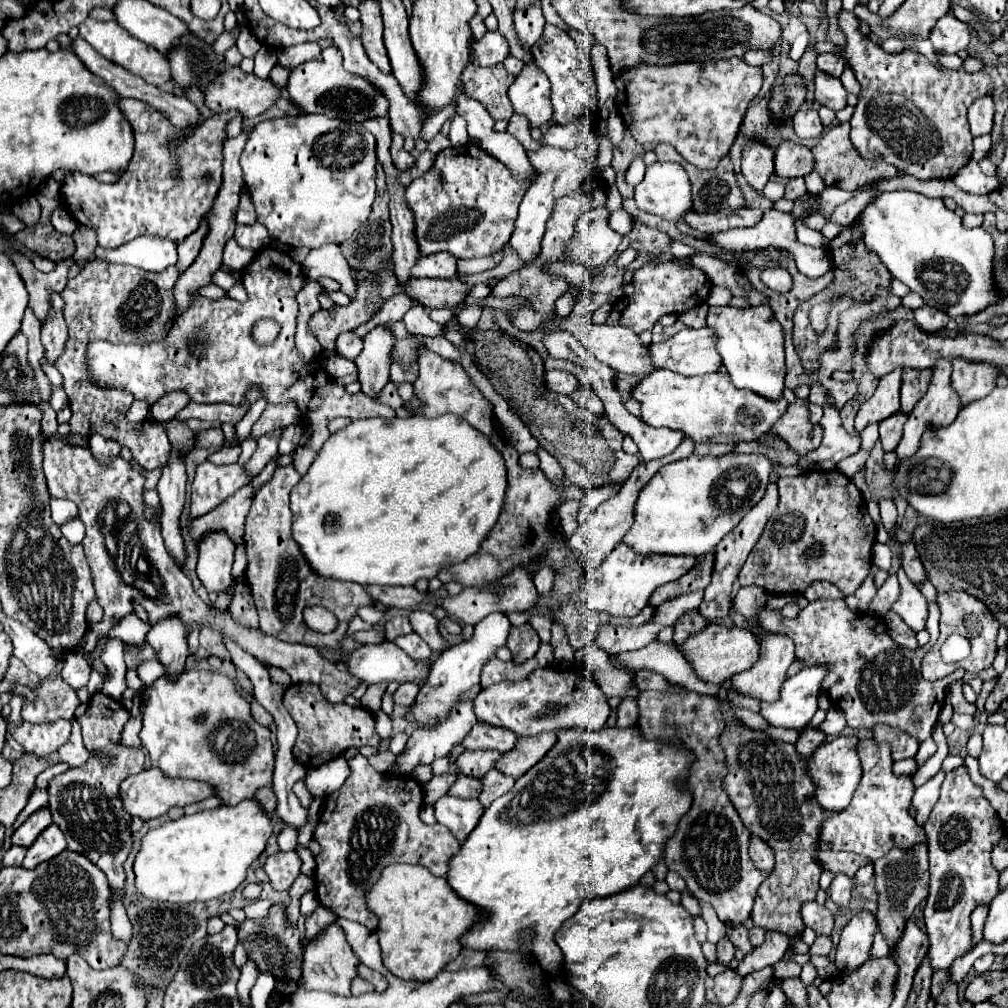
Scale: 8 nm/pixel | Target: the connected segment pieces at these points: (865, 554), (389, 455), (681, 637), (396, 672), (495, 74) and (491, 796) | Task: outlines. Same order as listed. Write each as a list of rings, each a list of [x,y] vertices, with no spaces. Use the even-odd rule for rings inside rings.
[[[814,470],[792,478],[778,480],[778,506],[776,512],[766,522],[766,528],[752,548],[748,560],[744,562],[738,582],[740,586],[760,586],[768,594],[802,594],[812,582],[826,580],[834,584],[844,596],[856,592],[862,580],[868,576],[872,566],[872,546],[876,542],[876,526],[866,510],[862,492],[856,492],[854,482],[838,470]],[[814,546],[820,546],[820,552],[812,554]]]
[[[444,414],[438,418],[424,418],[424,416],[410,416],[410,418],[362,418],[354,420],[346,428],[334,432],[324,446],[320,448],[318,456],[310,464],[308,472],[290,492],[290,510],[292,510],[292,536],[294,542],[300,544],[306,562],[314,572],[334,580],[356,582],[362,586],[378,584],[378,586],[414,586],[420,578],[434,578],[440,568],[462,562],[478,552],[480,542],[488,536],[492,526],[496,524],[502,506],[504,506],[504,492],[506,492],[506,464],[504,458],[490,446],[488,438],[482,436],[476,428],[472,428],[464,418],[454,414]]]
[[[690,610],[686,614],[682,614],[676,624],[674,624],[674,642],[682,644],[690,634],[700,632],[702,628],[706,628],[706,620],[698,614],[698,610]]]
[[[384,640],[382,644],[366,644],[354,650],[346,658],[346,664],[350,672],[364,684],[398,680],[400,684],[414,682],[422,686],[430,668],[428,660],[414,664],[414,660],[406,656],[406,652],[398,650],[398,646],[388,640]]]
[[[468,64],[462,72],[462,88],[470,98],[482,102],[494,120],[510,120],[514,114],[508,100],[508,88],[514,76],[506,72],[502,64],[494,68],[482,68],[478,64]]]
[[[492,768],[492,770],[484,776],[482,782],[484,782],[484,790],[482,790],[482,794],[480,794],[478,800],[482,802],[484,808],[488,808],[498,796],[506,794],[506,792],[514,786],[514,778],[498,772],[496,768]]]

